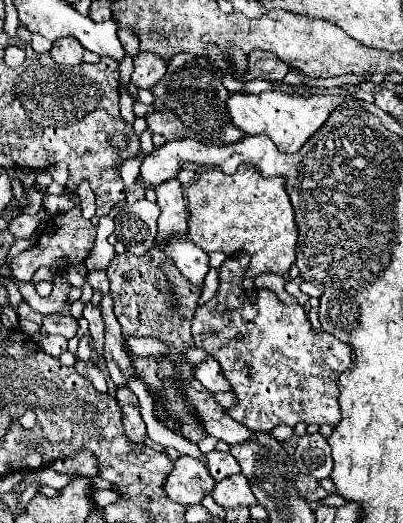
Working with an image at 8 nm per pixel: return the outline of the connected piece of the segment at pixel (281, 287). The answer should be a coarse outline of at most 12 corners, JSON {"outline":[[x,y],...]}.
{"outline":[[261,274],[255,286],[275,292],[285,304],[297,300],[285,290],[285,278]]}

